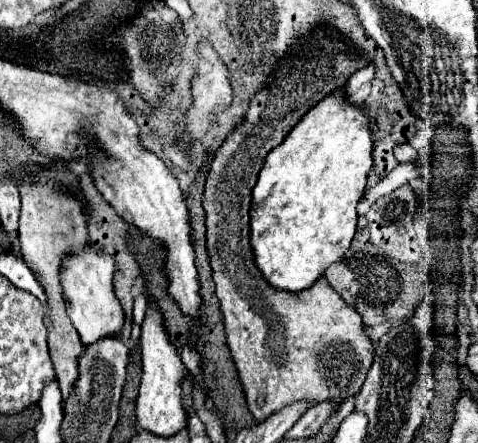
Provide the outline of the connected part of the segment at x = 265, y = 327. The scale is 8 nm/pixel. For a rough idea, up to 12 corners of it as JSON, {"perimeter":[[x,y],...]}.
{"perimeter":[[303,39],[215,153],[203,209],[227,345],[257,421],[341,405],[373,363],[321,277],[269,287],[249,203],[267,153],[367,65]]}

